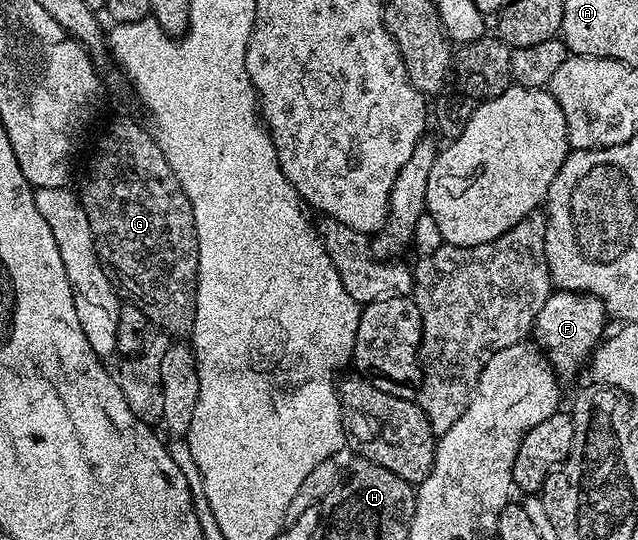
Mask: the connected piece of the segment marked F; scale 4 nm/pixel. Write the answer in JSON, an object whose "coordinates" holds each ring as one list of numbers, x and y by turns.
{"coordinates":[[555,289,548,296,548,300,544,300,540,316,536,316,532,338,549,360,554,373,559,379,566,380,581,366,583,369,588,356,598,349,599,342,603,341,607,333,606,322,608,323,606,306,599,298,593,298,591,294,576,294,573,290]]}

